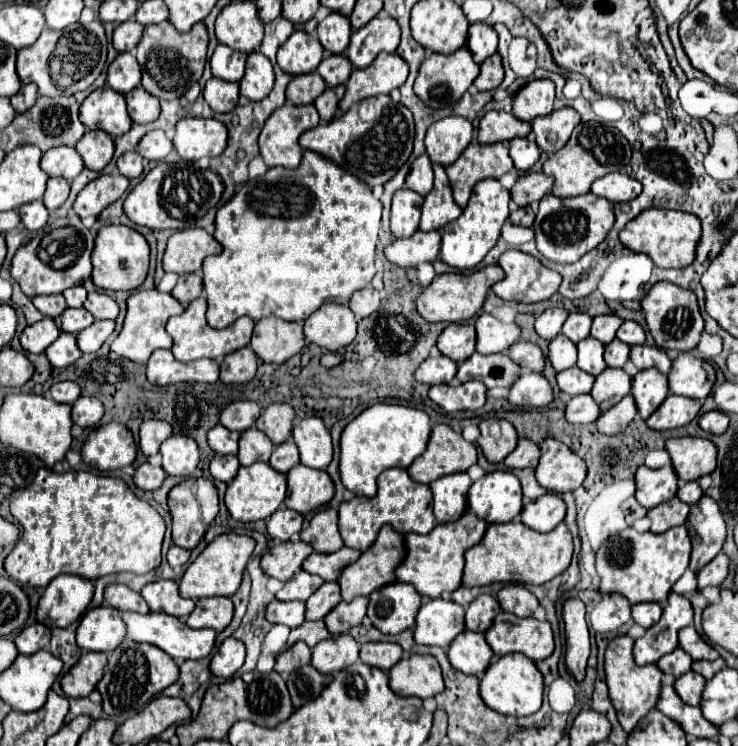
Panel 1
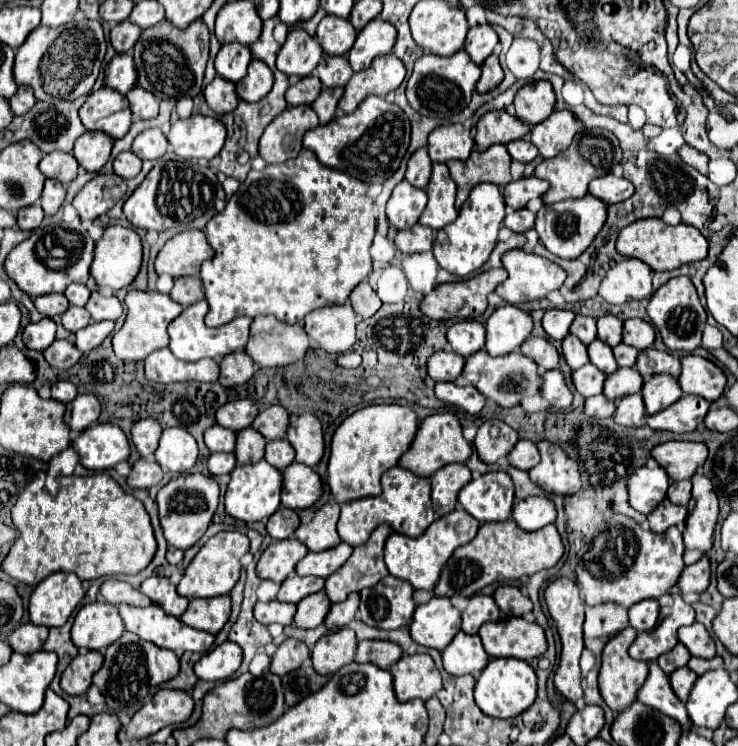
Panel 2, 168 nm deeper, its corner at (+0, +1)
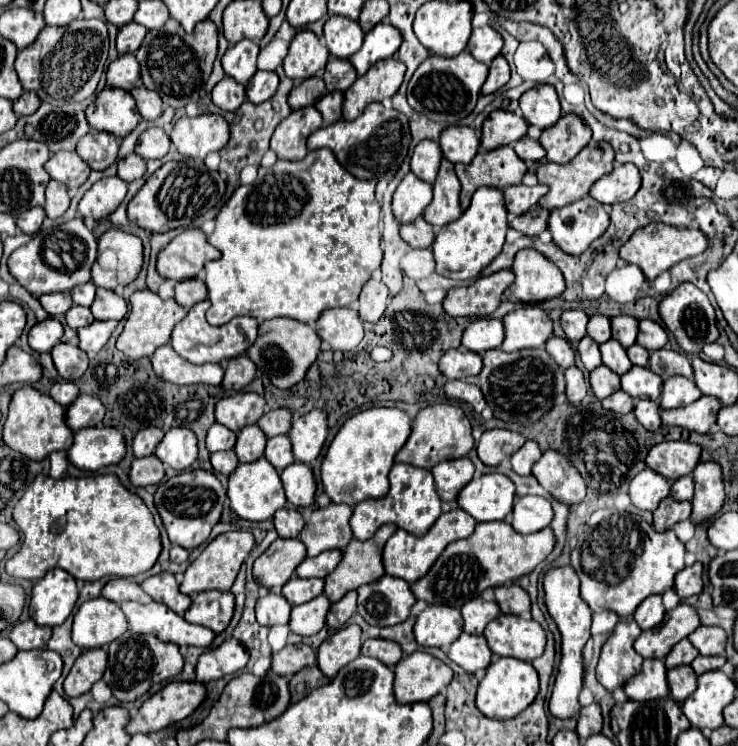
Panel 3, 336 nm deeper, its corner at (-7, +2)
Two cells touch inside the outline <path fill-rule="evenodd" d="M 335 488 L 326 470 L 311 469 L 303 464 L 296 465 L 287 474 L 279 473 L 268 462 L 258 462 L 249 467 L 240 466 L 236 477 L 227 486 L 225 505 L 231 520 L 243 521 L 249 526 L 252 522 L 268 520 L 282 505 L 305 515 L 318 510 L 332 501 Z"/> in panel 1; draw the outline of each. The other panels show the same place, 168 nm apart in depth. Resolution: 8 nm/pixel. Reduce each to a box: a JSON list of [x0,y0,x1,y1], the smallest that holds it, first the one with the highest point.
[[224,462,286,526],[284,465,335,515]]

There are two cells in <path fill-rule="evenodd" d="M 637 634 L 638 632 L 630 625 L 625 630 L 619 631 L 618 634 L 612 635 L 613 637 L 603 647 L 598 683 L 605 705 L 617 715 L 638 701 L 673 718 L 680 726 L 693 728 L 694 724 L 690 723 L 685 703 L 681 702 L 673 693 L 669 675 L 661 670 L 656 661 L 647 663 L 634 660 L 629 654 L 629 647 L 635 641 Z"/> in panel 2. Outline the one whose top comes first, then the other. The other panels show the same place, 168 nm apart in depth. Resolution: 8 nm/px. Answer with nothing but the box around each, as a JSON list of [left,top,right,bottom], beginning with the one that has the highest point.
[[598,625,650,715],[637,661,694,728]]

